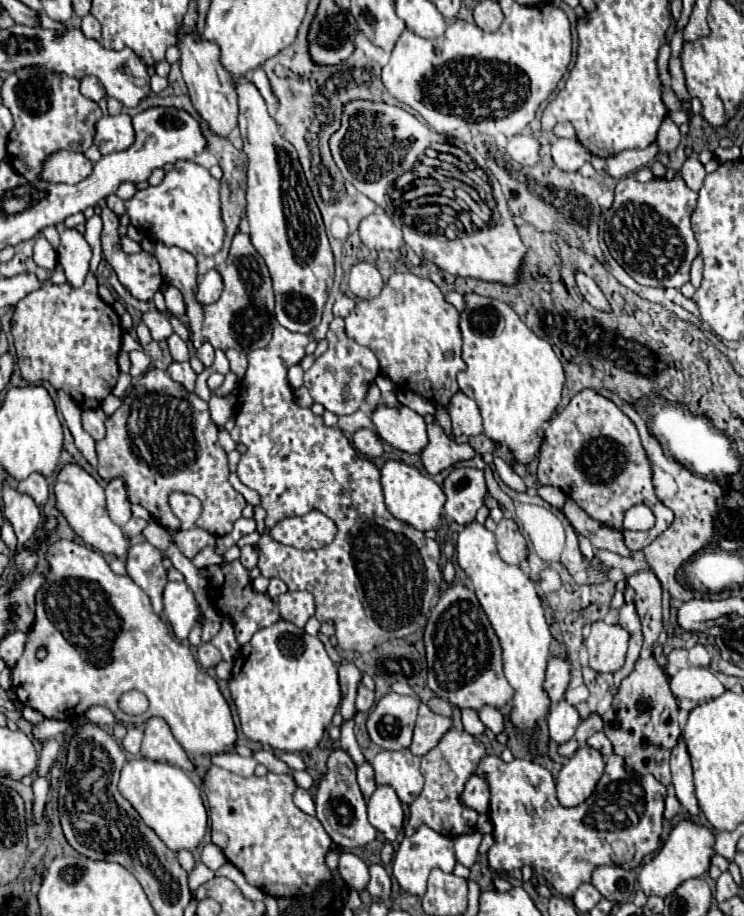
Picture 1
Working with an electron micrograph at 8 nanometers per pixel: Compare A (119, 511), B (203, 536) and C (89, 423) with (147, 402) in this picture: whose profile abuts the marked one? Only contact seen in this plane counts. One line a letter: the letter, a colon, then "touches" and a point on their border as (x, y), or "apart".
A: touches (123, 486)
B: touches (205, 530)
C: touches (105, 431)

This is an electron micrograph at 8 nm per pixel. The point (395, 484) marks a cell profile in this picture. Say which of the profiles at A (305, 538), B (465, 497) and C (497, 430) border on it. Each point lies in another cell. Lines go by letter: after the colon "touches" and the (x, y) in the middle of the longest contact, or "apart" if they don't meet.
A: apart
B: touches (445, 500)
C: apart

